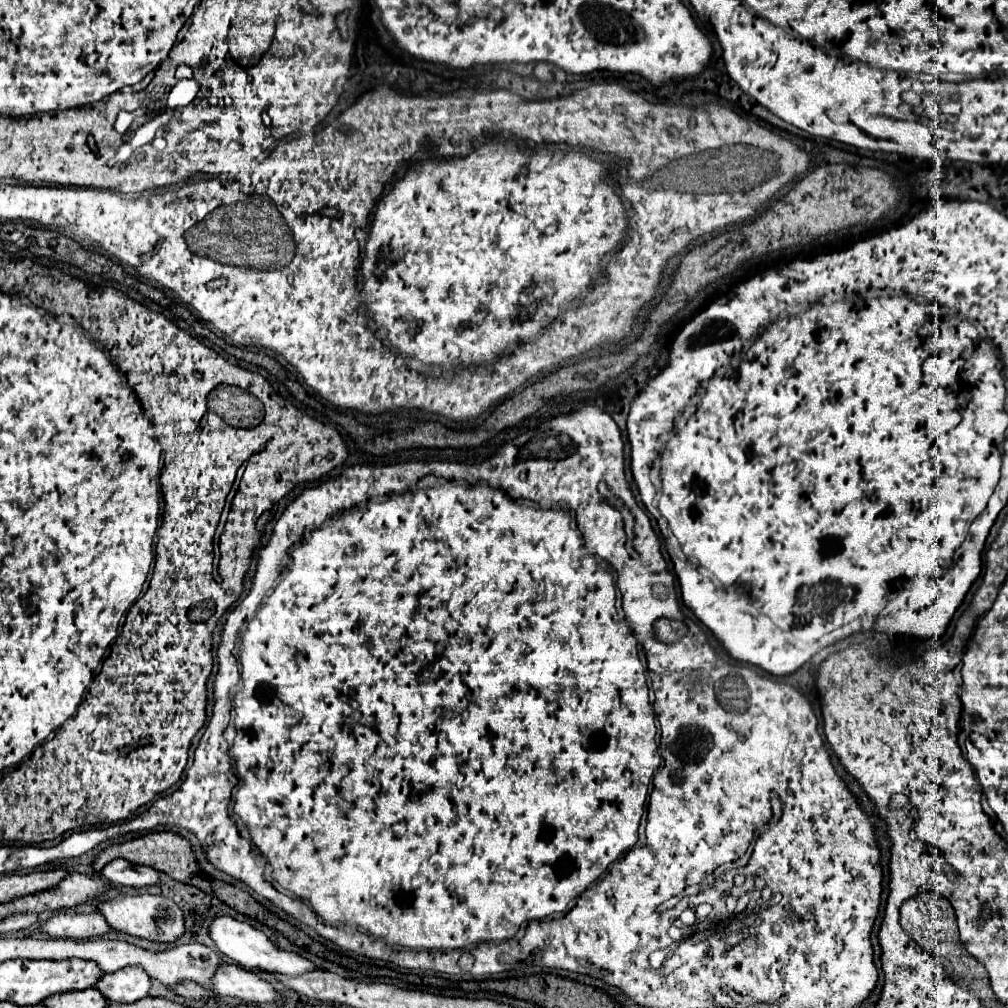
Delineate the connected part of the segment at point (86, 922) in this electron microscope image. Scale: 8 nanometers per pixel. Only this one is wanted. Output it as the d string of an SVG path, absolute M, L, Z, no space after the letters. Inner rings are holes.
M59 912L49 920L45 920L39 930L49 934L51 938L73 938L73 940L97 938L111 932L109 924L105 924L105 918L99 912L93 914Z

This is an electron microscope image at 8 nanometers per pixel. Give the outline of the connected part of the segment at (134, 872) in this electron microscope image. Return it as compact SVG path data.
M113 860L99 872L107 882L131 886L131 888L143 888L153 886L159 880L159 872L149 866L133 866L127 860Z

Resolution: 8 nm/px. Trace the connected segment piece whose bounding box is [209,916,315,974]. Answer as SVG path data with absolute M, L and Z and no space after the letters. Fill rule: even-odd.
M215 916L209 924L209 938L215 942L217 950L233 964L245 968L245 970L267 970L267 972L281 972L281 974L305 974L305 972L313 972L313 964L293 952L285 952L277 946L273 946L273 942L257 928L249 926L247 922L235 920L231 916Z

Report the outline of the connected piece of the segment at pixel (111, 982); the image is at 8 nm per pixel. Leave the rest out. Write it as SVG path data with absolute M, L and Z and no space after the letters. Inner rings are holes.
M121 968L111 974L103 974L99 982L93 986L97 988L109 1002L137 1002L149 994L151 980L141 972L141 968Z

